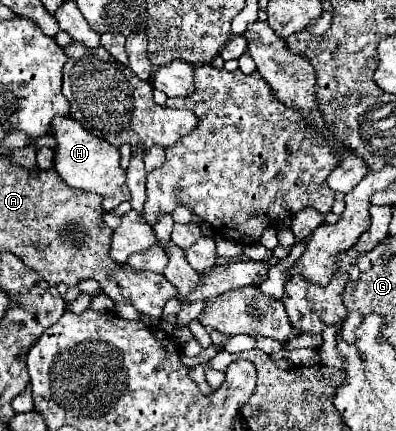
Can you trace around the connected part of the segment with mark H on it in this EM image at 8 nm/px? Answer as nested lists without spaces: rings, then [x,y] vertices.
[[[63,115],[53,117],[51,135],[55,139],[55,147],[53,147],[55,171],[63,177],[67,185],[101,195],[103,197],[101,205],[105,211],[113,211],[119,203],[129,201],[129,189],[125,185],[125,171],[119,165],[121,155],[117,147],[89,133],[75,119]]]

